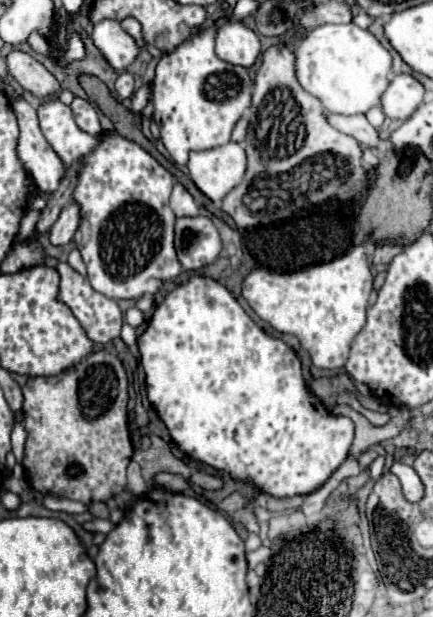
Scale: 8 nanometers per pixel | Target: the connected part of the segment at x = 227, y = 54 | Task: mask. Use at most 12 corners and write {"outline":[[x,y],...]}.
{"outline":[[240,22],[222,24],[216,56],[250,68],[258,36]]}

